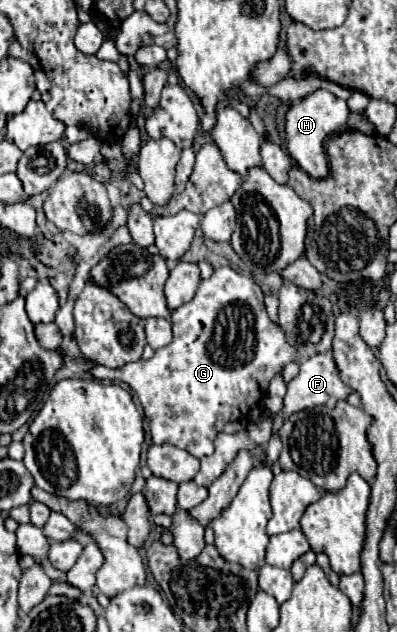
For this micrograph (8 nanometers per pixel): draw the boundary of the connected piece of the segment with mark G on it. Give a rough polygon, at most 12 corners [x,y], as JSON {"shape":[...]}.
{"shape":[[226,266],[172,312],[150,360],[94,366],[140,398],[152,442],[200,460],[210,486],[226,434],[294,348],[260,286]]}

